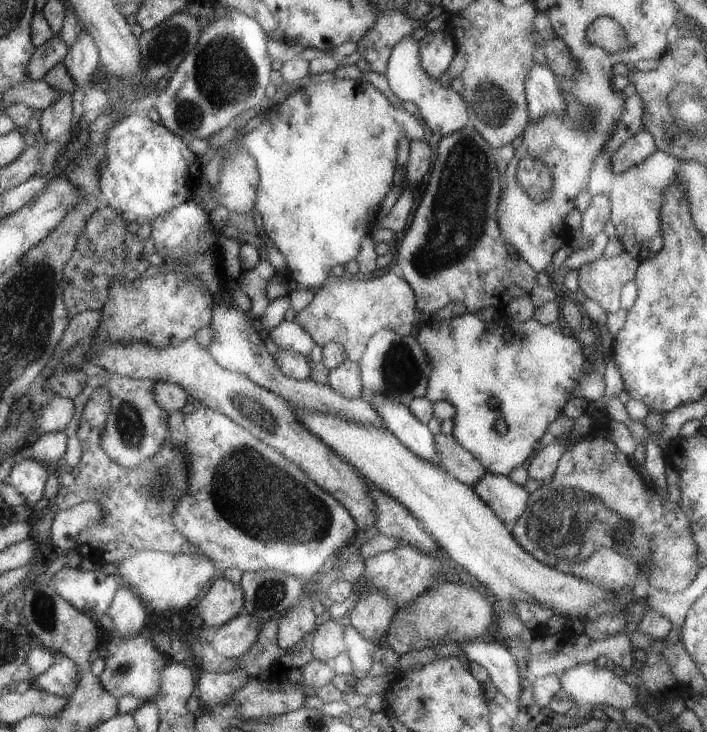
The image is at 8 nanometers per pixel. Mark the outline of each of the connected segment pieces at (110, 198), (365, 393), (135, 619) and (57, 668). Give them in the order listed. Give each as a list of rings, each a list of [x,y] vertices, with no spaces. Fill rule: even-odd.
[[[127,114],[104,132],[104,157],[98,169],[101,203],[111,207],[127,223],[149,225],[154,218],[165,215],[197,194],[202,179],[200,167],[199,156],[192,153],[179,136],[169,132],[161,123],[151,121],[147,116]]]
[[[378,328],[369,337],[356,363],[362,382],[359,398],[367,402],[373,393],[383,393],[407,407],[412,398],[423,397],[426,393],[426,378],[429,370],[427,359],[410,335],[399,336],[391,329]]]
[[[122,584],[114,592],[112,601],[106,608],[106,614],[113,622],[110,635],[124,639],[136,635],[147,620],[146,612],[147,608],[139,596]]]
[[[54,653],[54,657],[53,664],[37,675],[31,686],[68,698],[73,694],[77,684],[76,664],[61,653]]]

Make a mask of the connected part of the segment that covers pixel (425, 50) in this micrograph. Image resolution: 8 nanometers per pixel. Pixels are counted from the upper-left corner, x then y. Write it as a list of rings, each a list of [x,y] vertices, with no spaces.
[[[427,31],[418,43],[420,65],[432,79],[438,79],[456,54],[454,40],[443,31]]]

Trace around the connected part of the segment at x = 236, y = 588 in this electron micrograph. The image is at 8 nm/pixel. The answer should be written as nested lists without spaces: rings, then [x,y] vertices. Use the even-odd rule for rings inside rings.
[[[218,577],[211,582],[205,595],[197,602],[195,612],[201,616],[203,624],[214,630],[237,616],[241,605],[242,590],[238,583]]]

